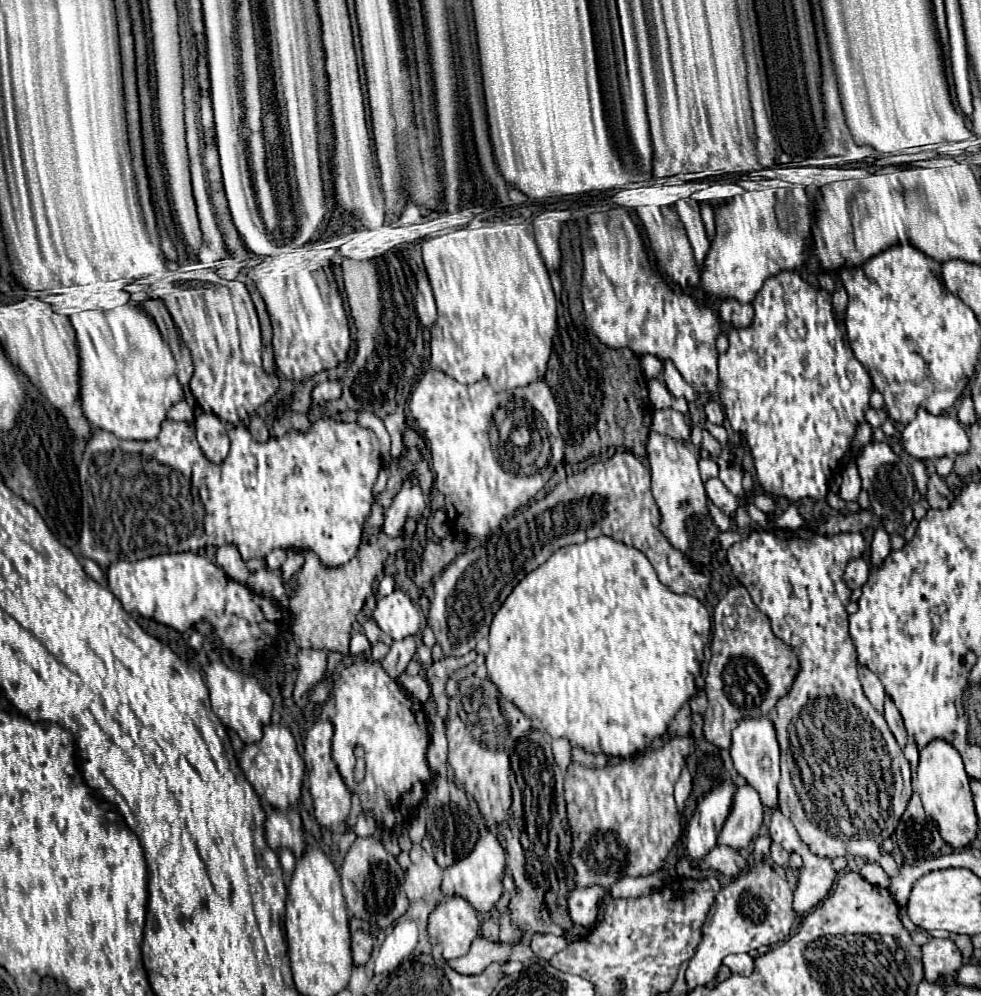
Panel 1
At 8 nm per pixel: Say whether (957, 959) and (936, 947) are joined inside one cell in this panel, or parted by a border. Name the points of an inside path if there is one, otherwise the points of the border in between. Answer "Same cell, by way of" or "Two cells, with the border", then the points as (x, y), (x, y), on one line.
Same cell, by way of (946, 953)

